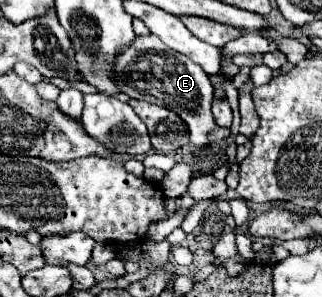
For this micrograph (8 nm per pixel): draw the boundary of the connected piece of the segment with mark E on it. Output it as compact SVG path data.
M137 35L135 41L125 47L121 55L117 55L117 63L113 63L113 75L117 75L121 93L129 95L131 99L145 99L161 107L169 107L189 125L191 143L195 147L207 145L209 131L217 129L217 123L211 115L213 85L207 73L189 57L165 47L165 43L161 43L161 39L155 35Z

